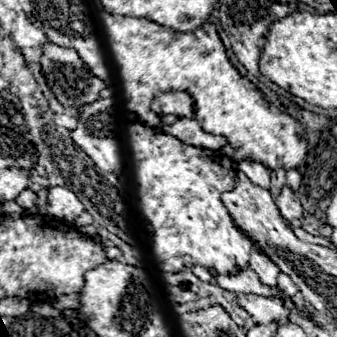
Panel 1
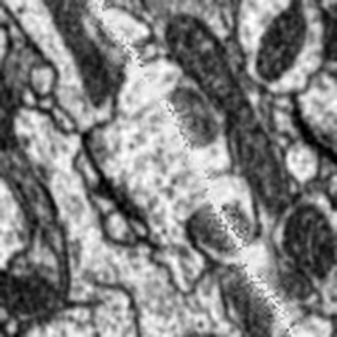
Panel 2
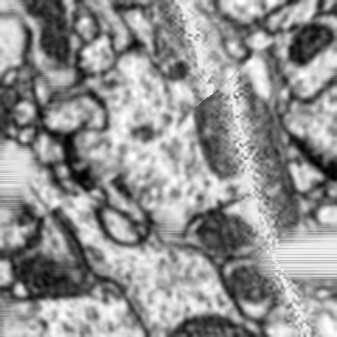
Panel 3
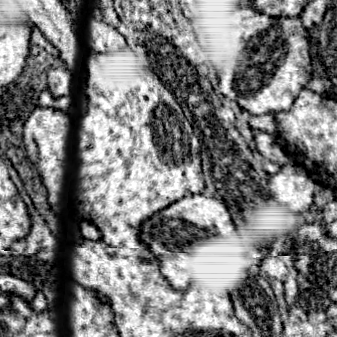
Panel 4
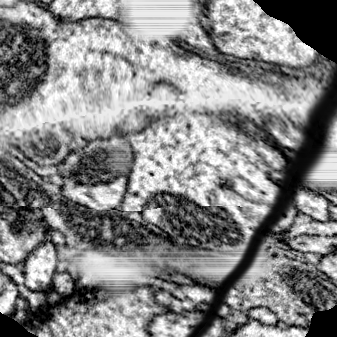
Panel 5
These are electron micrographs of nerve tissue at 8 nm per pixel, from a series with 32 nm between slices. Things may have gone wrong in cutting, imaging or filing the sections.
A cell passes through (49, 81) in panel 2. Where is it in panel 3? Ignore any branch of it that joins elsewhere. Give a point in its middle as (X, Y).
(26, 110)

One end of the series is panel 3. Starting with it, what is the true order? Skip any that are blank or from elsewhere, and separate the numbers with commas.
3, 5, 1, 4, 2

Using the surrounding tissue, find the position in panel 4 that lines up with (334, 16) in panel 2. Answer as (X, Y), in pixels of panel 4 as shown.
(318, 35)

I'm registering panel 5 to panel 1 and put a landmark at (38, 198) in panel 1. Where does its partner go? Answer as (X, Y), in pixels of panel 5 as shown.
(68, 276)

